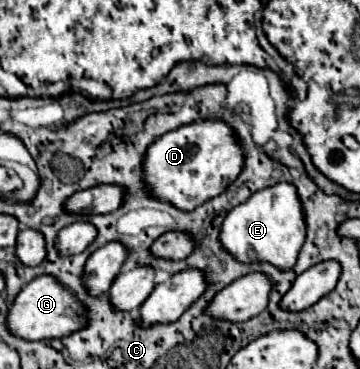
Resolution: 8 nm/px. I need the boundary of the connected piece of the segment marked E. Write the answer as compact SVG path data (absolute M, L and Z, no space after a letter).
M288 182L258 190L244 204L230 210L218 236L222 248L238 258L238 262L270 262L278 270L290 270L294 266L304 238L306 222L302 214L302 202L298 200L296 188Z

